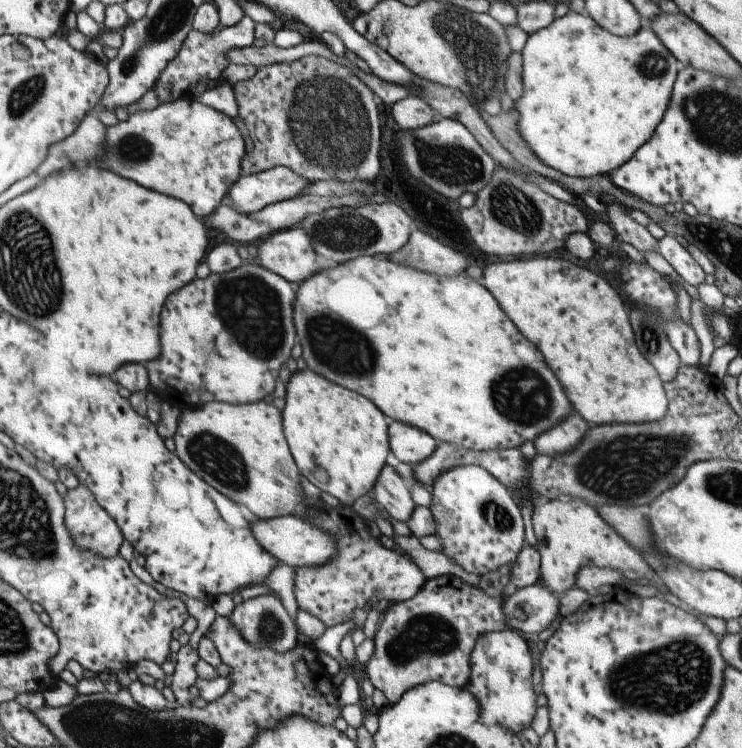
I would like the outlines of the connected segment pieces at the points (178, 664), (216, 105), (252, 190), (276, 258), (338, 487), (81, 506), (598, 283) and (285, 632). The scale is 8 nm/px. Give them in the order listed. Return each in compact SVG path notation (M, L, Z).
M185 644L179 647L175 654L175 662L170 666L171 684L169 688L175 697L175 704L188 707L192 704L189 688L196 683L198 676L195 670L195 661L198 660L196 650Z
M224 82L217 87L211 88L211 90L205 90L205 92L201 92L201 94L197 96L197 101L207 106L211 106L213 109L231 117L235 127L241 134L241 139L243 139L244 151L249 153L253 150L254 144L249 137L246 125L238 116L238 106L231 86L232 85L227 82Z
M279 165L247 176L241 174L230 186L224 200L234 211L250 213L273 203L299 197L307 186L305 177Z
M301 227L271 233L254 244L259 258L257 264L287 282L300 283L322 270L310 240L311 237Z
M309 370L290 374L281 410L282 433L303 482L313 492L328 492L347 506L372 486L389 452L383 414L363 396Z
M78 485L77 488L67 489L62 501L64 511L64 525L73 544L81 551L89 551L98 557L114 557L121 540L120 528L115 521L95 502L94 496L88 488Z
M549 256L526 257L525 260L493 262L483 270L480 283L493 294L501 310L517 330L537 346L549 368L561 382L575 412L589 424L611 422L656 423L668 407L668 398L657 371L637 350L627 312L619 294L601 274Z
M263 595L244 600L233 607L226 619L247 644L253 645L253 648L269 649L283 654L289 652L297 644L296 627L277 597Z

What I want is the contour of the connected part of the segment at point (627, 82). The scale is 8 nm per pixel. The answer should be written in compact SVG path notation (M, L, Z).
M567 11L562 17L553 19L549 26L529 34L520 55L522 58L523 92L521 98L514 103L515 110L518 112L517 134L522 136L522 139L526 142L526 147L530 148L533 156L539 162L570 177L581 178L609 176L616 168L625 164L633 156L633 153L642 144L645 144L646 140L649 140L655 127L661 122L665 114L665 109L669 104L671 86L673 86L676 79L676 72L682 67L680 62L662 45L662 42L649 26L641 26L631 36L612 35L598 24L595 24L589 15L576 13L575 11Z

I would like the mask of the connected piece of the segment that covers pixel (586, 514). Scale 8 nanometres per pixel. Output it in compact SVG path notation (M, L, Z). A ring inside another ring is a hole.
M557 498L547 501L544 505L537 505L530 516L532 533L536 536L535 548L540 554L539 574L541 582L555 597L560 598L574 586L576 576L583 567L610 568L627 572L632 570L637 574L645 574L650 583L658 583L649 565L636 553L597 513L593 506L580 499Z

